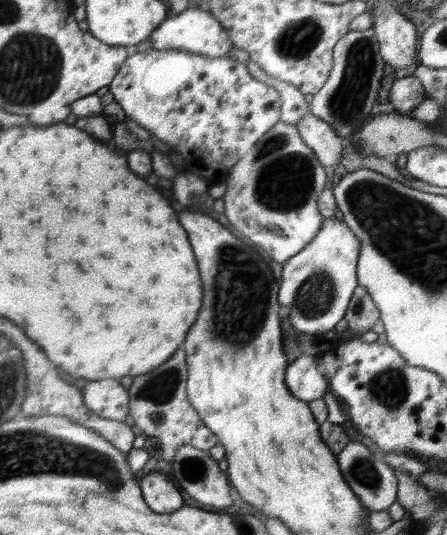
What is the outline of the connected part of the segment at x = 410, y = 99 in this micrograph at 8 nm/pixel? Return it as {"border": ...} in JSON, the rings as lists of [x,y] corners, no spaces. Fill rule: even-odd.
{"border":[[[414,75],[396,79],[389,91],[389,106],[399,112],[411,112],[427,95],[421,82]]]}

